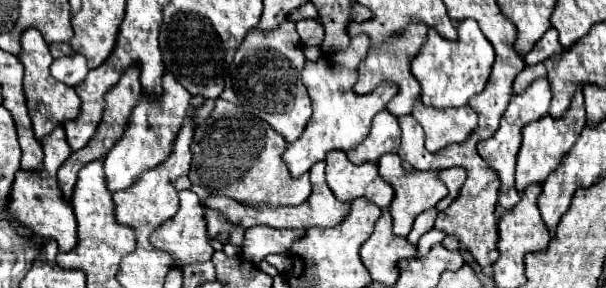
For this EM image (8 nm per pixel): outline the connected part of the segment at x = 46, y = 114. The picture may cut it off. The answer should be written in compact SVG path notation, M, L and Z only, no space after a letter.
M27 29L21 35L19 61L25 65L23 87L25 87L25 95L27 95L29 115L31 115L31 121L33 121L33 131L35 131L35 137L41 141L55 127L63 127L65 121L77 119L77 115L81 111L81 99L79 99L79 95L75 93L73 87L69 87L69 85L51 77L49 65L53 63L53 57L49 53L49 45L45 43L45 39L41 37L41 33L37 29Z

